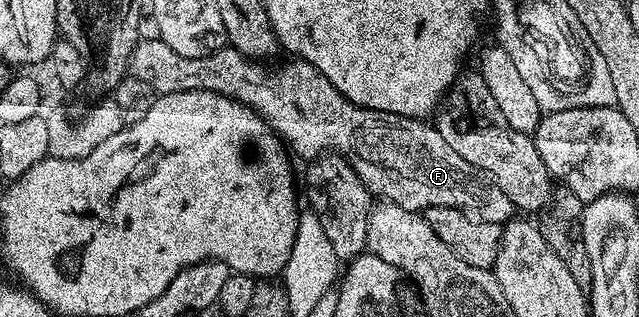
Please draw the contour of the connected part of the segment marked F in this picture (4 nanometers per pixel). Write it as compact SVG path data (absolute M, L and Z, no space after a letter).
M143 38L133 50L129 72L148 83L157 94L204 88L240 100L248 108L254 108L303 162L330 152L344 156L372 197L408 208L410 212L449 206L486 224L500 226L516 215L509 194L497 186L495 179L465 162L426 119L357 106L309 62L298 58L288 61L266 72L251 57L230 46L202 58L185 58L169 50L163 40Z

